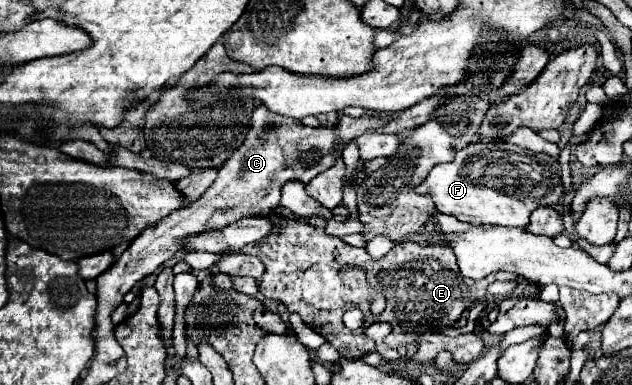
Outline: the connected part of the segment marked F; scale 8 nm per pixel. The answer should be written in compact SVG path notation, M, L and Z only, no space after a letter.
M477 142L463 148L463 158L457 158L449 164L435 166L429 176L415 188L417 194L429 194L435 202L435 208L441 214L451 214L461 222L481 226L481 224L493 224L493 226L519 226L525 228L529 224L529 216L539 206L557 206L559 204L559 192L565 194L561 184L561 166L557 160L553 160L547 154L535 154L527 152L509 142L493 144L493 142Z

